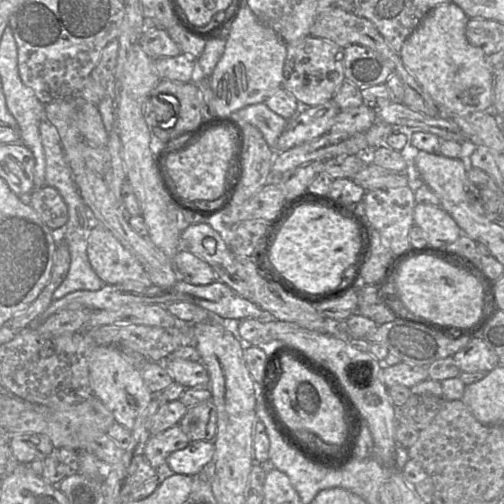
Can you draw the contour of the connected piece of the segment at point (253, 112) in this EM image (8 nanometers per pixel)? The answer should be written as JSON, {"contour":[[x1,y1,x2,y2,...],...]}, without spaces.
{"contour":[[264,102,246,106,233,113,231,117,236,121,245,121,258,128,273,150,288,122,269,109]]}

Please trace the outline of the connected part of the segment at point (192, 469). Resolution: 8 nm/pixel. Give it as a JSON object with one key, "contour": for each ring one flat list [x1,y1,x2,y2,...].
{"contour":[[192,441,186,448,171,453,165,465,175,474,194,475,213,460,214,454,213,442]]}

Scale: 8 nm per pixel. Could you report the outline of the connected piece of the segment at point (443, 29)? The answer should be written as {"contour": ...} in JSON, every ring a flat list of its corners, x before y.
{"contour":[[438,5,425,15,398,54,406,70,438,107,458,114,491,112,495,59,468,42,468,21,469,17,458,5]]}

